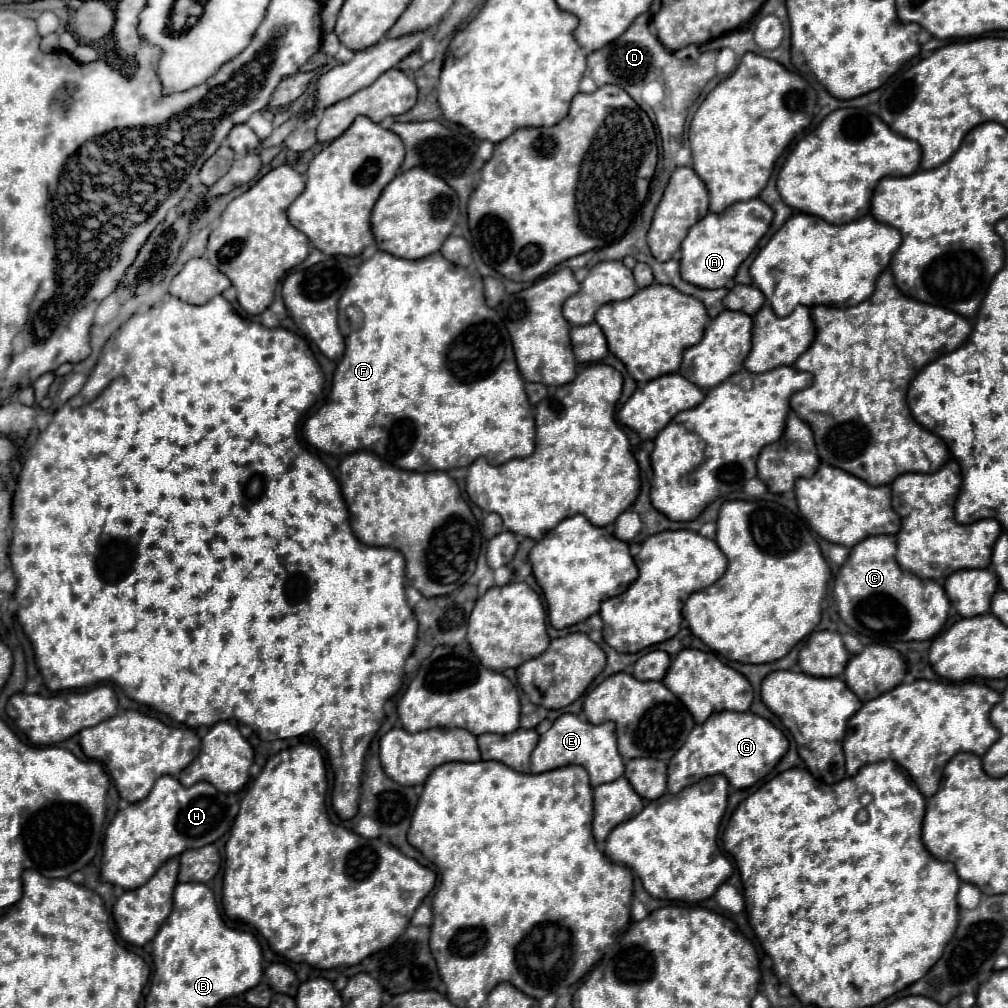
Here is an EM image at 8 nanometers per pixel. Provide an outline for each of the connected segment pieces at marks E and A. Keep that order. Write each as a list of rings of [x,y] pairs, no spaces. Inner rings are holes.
[[[570,712],[558,716],[552,728],[540,736],[540,742],[534,748],[530,762],[532,762],[534,774],[548,772],[566,764],[580,764],[588,770],[592,786],[616,780],[618,776],[624,774],[624,758],[616,748],[616,724],[614,722],[590,724],[588,720]]]
[[[752,198],[746,202],[736,202],[722,214],[706,214],[700,222],[696,222],[688,236],[682,242],[682,278],[700,288],[722,288],[728,280],[732,280],[738,272],[738,266],[752,254],[758,246],[760,238],[770,228],[774,218],[774,210],[762,202],[760,198]]]

